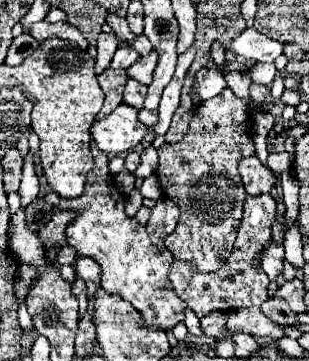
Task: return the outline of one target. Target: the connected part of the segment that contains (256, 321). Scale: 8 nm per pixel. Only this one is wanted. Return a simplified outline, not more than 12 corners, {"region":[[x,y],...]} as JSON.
{"region":[[259,307],[227,313],[227,333],[251,333],[275,341],[283,327]]}

